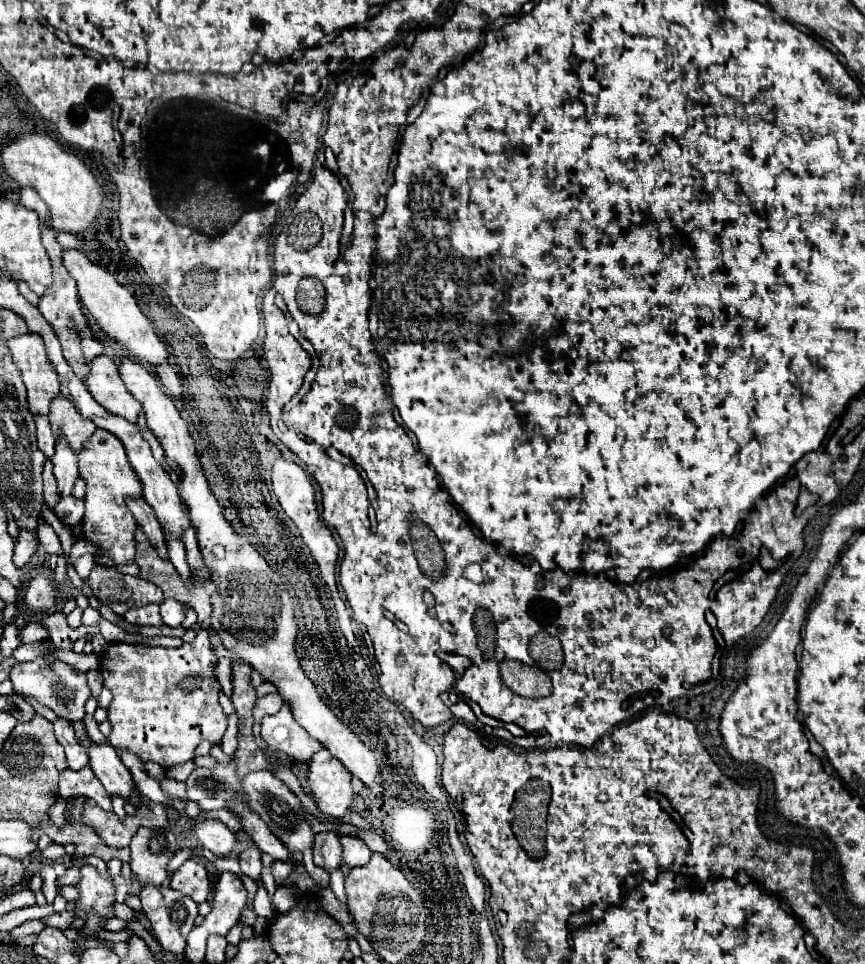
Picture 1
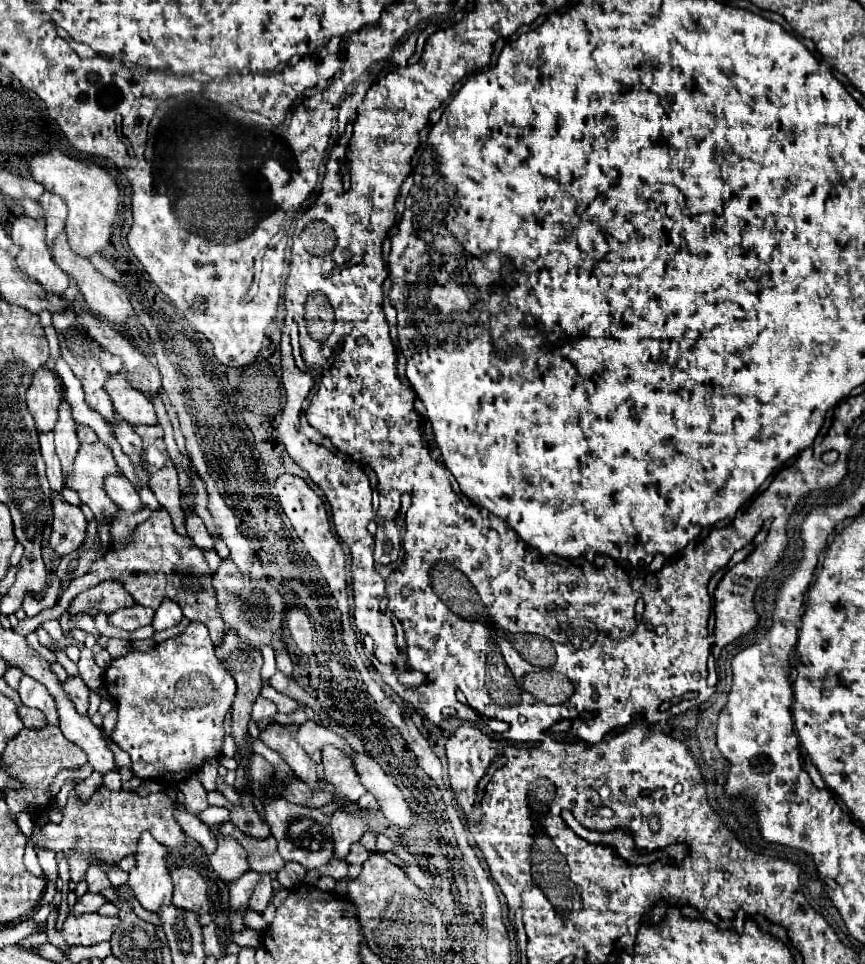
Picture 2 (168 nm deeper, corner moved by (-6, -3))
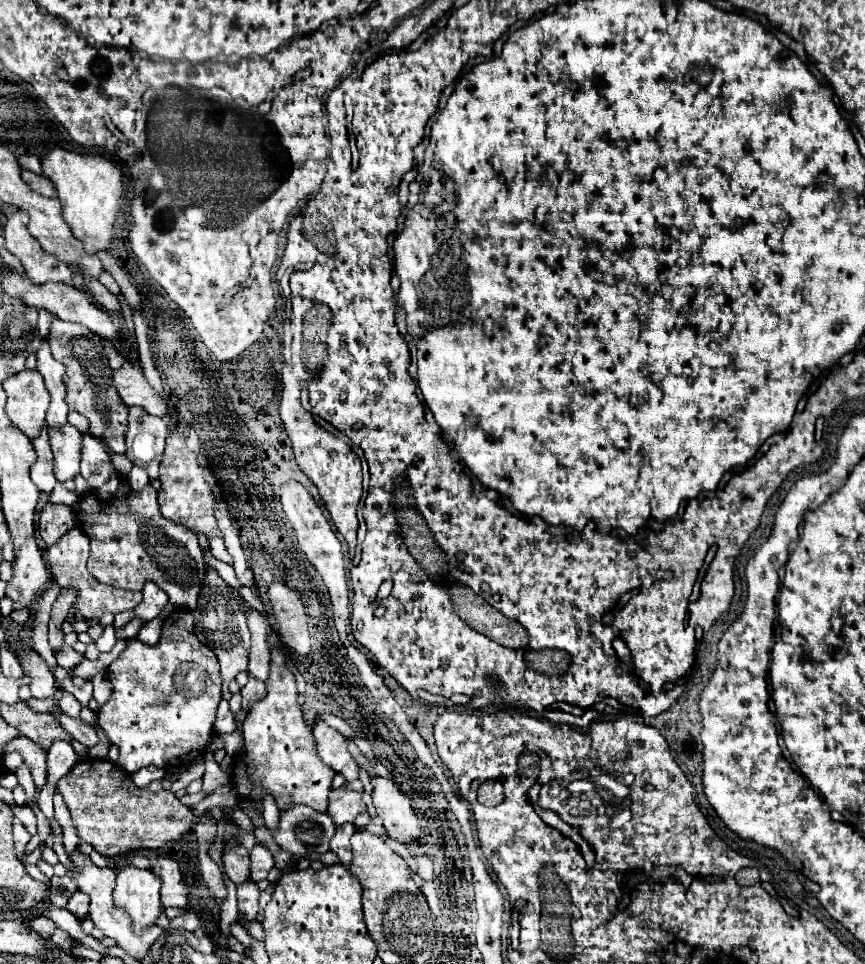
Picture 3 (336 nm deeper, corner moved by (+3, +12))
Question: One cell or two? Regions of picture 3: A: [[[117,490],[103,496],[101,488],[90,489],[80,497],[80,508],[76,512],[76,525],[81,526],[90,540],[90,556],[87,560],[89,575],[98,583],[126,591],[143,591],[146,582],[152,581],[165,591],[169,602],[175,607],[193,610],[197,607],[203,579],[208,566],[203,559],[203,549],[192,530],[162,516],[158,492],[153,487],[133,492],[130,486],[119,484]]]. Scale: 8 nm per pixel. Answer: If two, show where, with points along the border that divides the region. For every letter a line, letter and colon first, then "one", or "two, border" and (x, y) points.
A: one

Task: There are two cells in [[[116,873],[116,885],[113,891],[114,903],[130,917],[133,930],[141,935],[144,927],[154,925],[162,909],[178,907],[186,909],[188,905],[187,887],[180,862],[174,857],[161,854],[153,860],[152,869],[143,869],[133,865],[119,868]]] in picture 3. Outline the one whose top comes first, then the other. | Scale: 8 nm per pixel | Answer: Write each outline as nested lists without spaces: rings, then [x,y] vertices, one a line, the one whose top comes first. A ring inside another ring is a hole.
[[[161,854],[153,860],[152,870],[162,882],[160,888],[162,909],[170,907],[186,909],[188,905],[187,887],[180,862],[174,857]]]
[[[127,865],[118,871],[113,891],[114,903],[130,917],[134,932],[141,935],[144,927],[154,925],[162,911],[162,882],[152,869]]]

